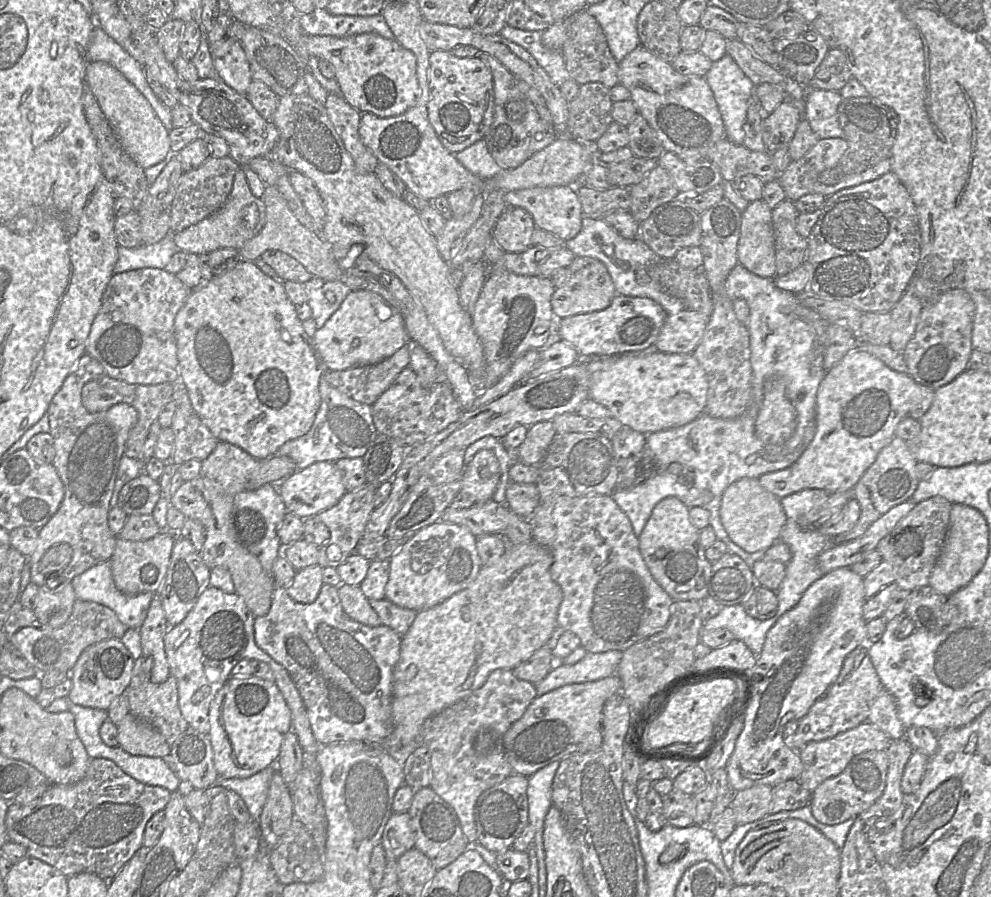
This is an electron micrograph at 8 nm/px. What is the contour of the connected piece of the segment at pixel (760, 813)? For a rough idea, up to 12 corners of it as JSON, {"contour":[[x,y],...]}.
{"contour":[[760,784],[736,792],[737,825],[771,813],[772,788]]}

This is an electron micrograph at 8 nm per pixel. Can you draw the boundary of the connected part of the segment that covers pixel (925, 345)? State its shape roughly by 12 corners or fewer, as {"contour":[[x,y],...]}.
{"contour":[[963,289],[921,310],[902,352],[932,390],[968,369],[975,304]]}

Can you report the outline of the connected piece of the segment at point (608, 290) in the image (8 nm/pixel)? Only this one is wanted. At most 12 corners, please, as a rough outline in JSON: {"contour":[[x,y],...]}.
{"contour":[[575,256],[556,319],[600,311],[616,291],[601,261]]}

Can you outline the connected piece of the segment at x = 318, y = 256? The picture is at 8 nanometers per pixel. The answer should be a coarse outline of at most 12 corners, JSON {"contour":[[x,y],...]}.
{"contour":[[277,187],[261,199],[266,222],[238,250],[255,261],[279,250],[313,277],[342,281],[331,244],[298,221]]}

